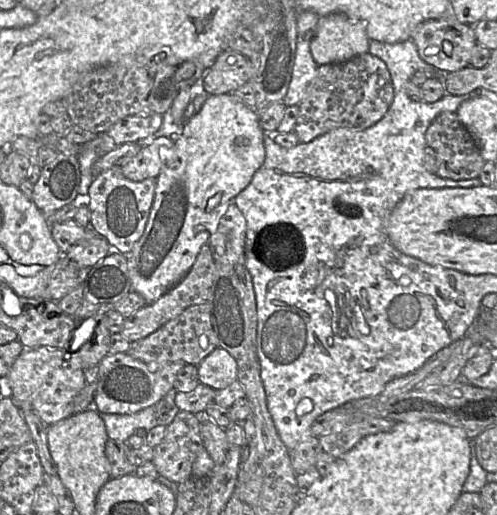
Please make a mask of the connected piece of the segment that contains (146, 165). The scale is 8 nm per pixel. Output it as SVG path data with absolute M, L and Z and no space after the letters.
M158 137L139 143L143 146L141 151L121 166L122 174L137 182L157 178L162 167L160 150L163 147L173 148L175 141L168 137Z

